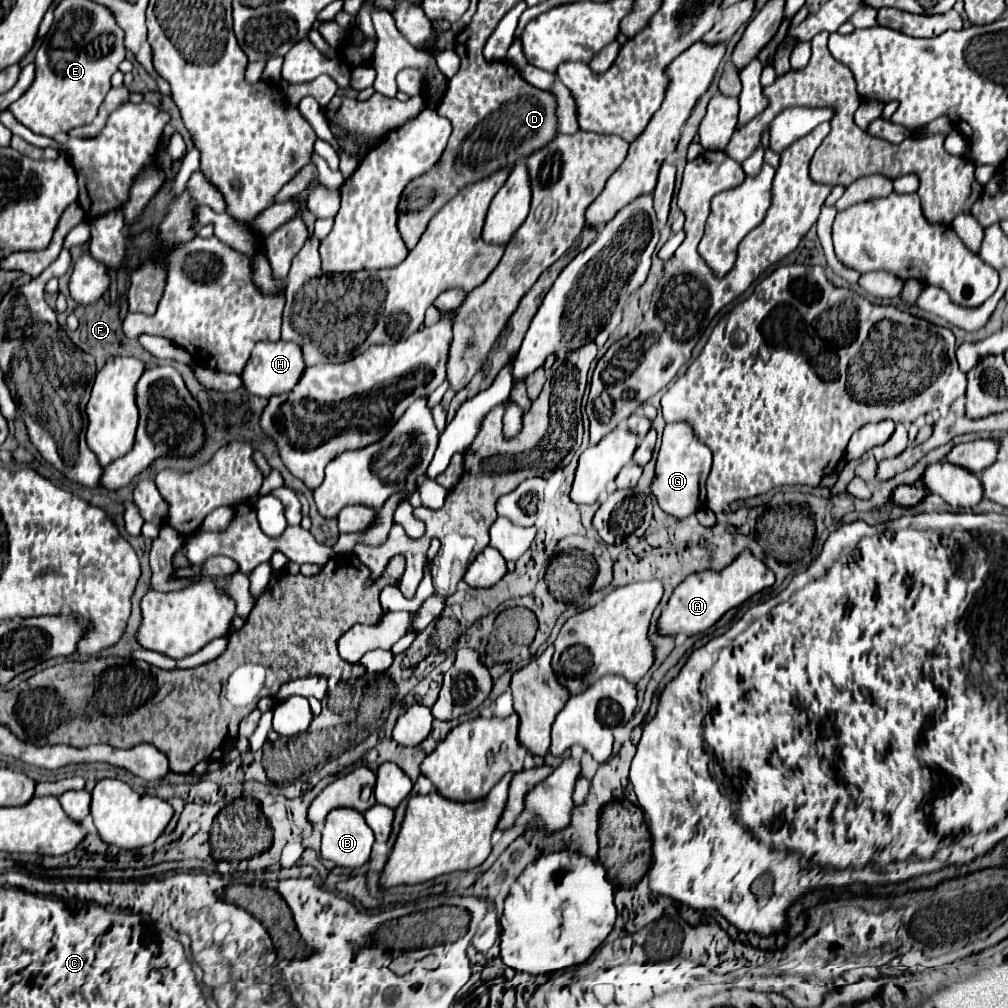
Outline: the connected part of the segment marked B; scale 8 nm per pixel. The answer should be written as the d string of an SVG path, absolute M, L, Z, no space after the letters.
M333 809L325 819L321 855L339 867L361 867L369 859L373 841L373 831L359 811Z

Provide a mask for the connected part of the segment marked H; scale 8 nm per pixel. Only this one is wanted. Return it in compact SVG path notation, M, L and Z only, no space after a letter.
M261 341L255 345L253 355L241 375L243 379L243 387L259 397L273 397L277 393L285 393L285 391L293 391L293 387L297 385L297 379L301 379L301 371L305 371L305 361L301 355L301 347L297 347L297 343L289 343L289 341L277 341L277 343L269 343L269 341Z

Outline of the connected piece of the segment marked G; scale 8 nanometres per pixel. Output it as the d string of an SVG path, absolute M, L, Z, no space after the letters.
M685 421L667 423L663 431L661 451L655 465L657 477L653 479L651 485L653 495L659 501L659 507L677 519L685 519L693 515L701 507L703 477L709 475L709 469L711 469L711 451L705 443L697 439L697 433Z

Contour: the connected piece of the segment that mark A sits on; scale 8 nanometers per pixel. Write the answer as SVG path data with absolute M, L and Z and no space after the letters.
M745 549L731 565L727 565L721 571L705 569L701 573L689 575L671 595L667 607L663 609L659 617L659 631L663 635L697 635L701 631L707 631L711 625L715 625L729 609L741 605L751 595L759 593L765 587L771 587L775 583L775 575L761 559L757 559L751 549Z

